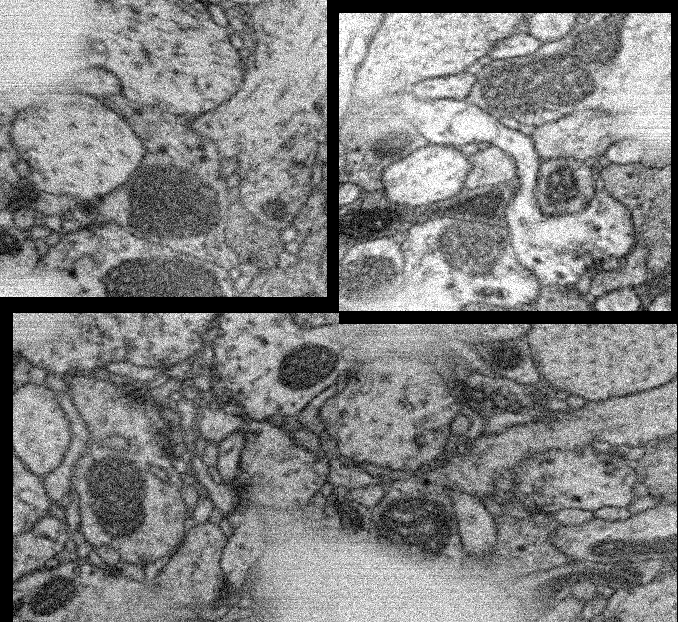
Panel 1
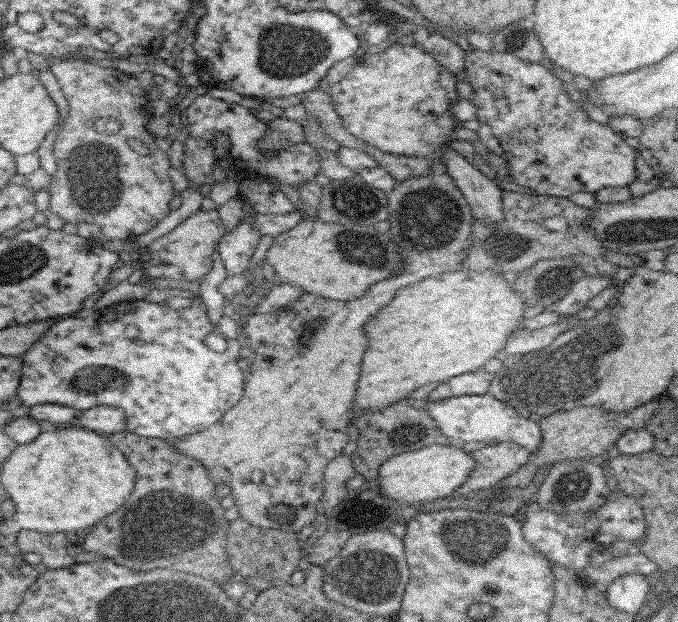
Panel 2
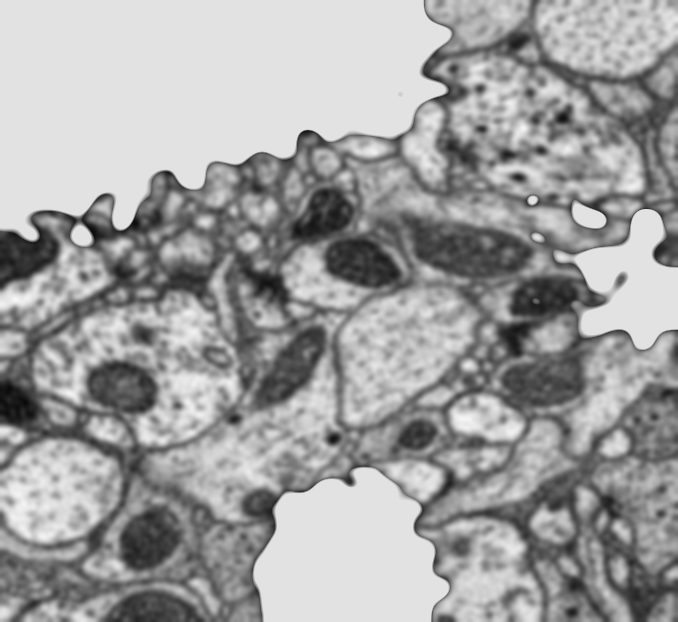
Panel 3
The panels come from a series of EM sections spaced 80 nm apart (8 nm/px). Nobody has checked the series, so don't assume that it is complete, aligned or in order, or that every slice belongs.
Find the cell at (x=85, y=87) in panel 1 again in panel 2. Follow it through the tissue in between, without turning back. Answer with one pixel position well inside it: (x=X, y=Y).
(x=108, y=419)

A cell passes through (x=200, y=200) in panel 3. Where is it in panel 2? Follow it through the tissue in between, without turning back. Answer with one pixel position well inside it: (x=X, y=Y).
(x=199, y=155)

